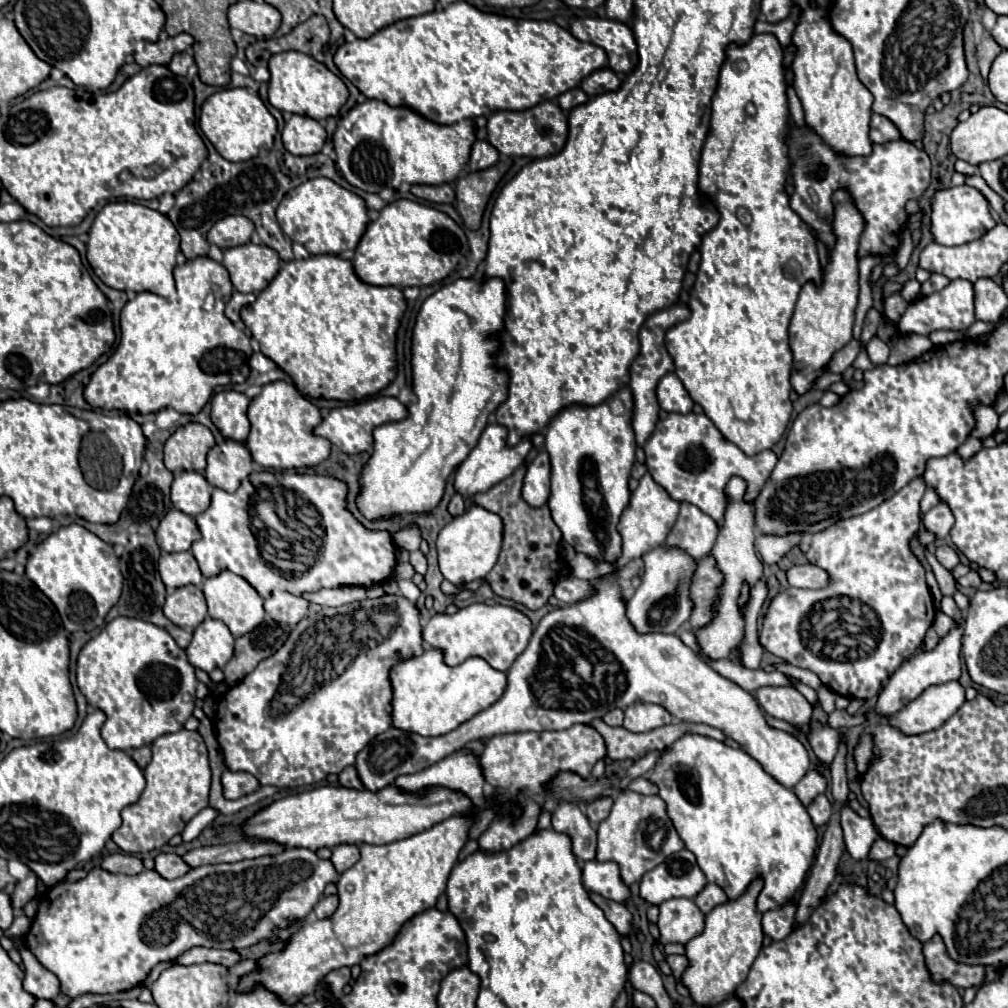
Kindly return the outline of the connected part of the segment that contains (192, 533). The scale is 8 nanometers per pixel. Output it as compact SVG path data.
M169 510L157 528L157 544L163 552L183 552L189 550L195 540L201 538L201 532L193 516L181 510Z

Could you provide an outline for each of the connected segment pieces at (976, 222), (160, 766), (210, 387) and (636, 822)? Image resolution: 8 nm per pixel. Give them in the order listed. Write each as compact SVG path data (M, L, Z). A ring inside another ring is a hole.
M967 184L951 186L949 190L937 190L931 198L931 234L937 244L943 244L943 246L965 244L981 238L981 234L985 234L985 230L993 226L995 226L995 220L991 216L985 196Z
M179 730L163 734L151 746L153 760L143 770L147 786L137 804L123 808L123 824L113 832L113 842L129 854L145 854L161 850L175 834L181 834L187 822L209 806L211 768L207 760L207 748L199 732Z
M201 256L174 268L173 275L179 304L151 292L139 292L125 304L121 342L113 356L93 372L85 388L85 400L91 406L139 414L161 408L197 414L217 388L249 378L251 339L223 314L223 306L233 294L227 270L209 256ZM207 294L215 296L213 310L203 308Z
M623 790L613 800L611 814L597 826L597 858L599 862L617 862L623 884L631 886L641 876L661 864L669 854L675 854L685 844L679 838L671 818L667 816L665 802L659 796L643 796L631 790Z

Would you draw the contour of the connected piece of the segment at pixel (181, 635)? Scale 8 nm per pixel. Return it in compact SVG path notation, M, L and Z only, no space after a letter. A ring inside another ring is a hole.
M179 626L171 628L171 630L169 630L169 634L173 636L173 640L175 640L181 648L187 648L187 646L189 646L189 642L191 642L191 634L189 634L189 632L185 632L185 630L183 630L183 628L179 628Z

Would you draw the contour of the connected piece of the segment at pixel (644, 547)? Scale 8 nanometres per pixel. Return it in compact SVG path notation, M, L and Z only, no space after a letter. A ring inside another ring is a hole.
M647 472L641 480L639 480L639 486L637 490L631 494L631 504L629 508L623 512L621 516L621 522L619 522L619 532L623 536L623 554L621 558L617 560L617 566L625 566L629 560L633 558L641 558L643 554L647 554L649 550L661 546L669 534L669 530L673 528L675 520L677 520L677 514L679 514L679 502L673 500L669 496L669 492L659 486L651 474Z

